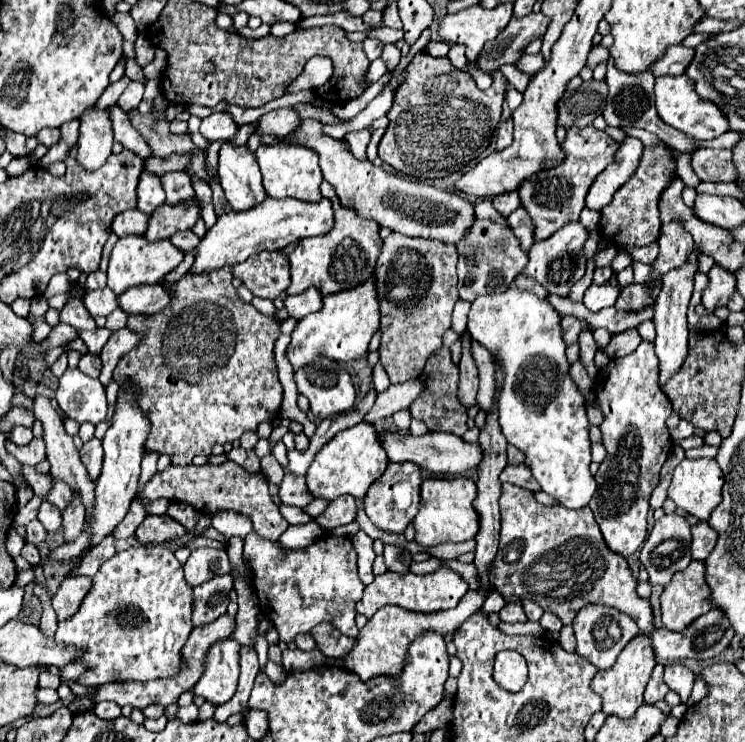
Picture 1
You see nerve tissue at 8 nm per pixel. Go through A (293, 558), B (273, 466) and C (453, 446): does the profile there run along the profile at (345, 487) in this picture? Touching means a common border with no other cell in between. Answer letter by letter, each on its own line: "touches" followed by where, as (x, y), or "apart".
A: apart
B: apart
C: touches (384, 448)

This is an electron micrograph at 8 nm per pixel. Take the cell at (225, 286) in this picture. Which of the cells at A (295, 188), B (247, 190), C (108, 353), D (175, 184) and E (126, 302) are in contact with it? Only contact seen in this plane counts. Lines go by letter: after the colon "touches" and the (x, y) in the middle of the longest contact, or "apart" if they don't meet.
A: apart
B: apart
C: touches (133, 348)
D: apart
E: touches (162, 309)

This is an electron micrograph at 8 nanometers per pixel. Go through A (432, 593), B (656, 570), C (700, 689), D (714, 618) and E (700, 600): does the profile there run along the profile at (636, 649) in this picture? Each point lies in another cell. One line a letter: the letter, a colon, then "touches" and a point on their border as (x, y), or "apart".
A: apart
B: apart
C: apart
D: touches (652, 649)
E: apart

